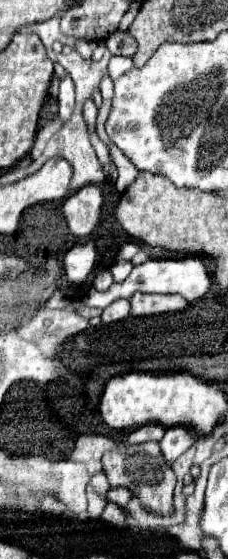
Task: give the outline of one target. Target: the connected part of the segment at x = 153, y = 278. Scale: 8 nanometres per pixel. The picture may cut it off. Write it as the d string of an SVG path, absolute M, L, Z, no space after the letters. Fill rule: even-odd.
M189 254L185 258L179 260L159 260L159 258L151 258L141 266L133 266L131 274L125 278L125 282L113 284L109 290L99 292L95 288L89 290L89 294L85 296L85 306L95 306L95 308L107 308L111 302L119 300L119 298L131 298L135 292L149 292L149 294L181 294L185 300L193 302L197 298L201 298L211 286L211 272L207 272L207 266L203 262L201 256L197 254Z

